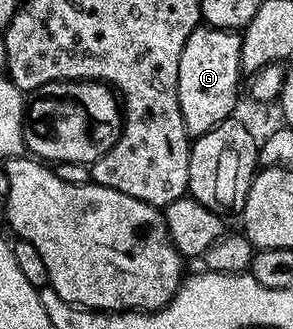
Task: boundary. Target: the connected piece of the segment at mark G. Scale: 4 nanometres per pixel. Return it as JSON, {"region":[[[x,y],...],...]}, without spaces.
{"region":[[[205,24],[196,27],[192,36],[188,36],[184,44],[184,52],[180,52],[180,68],[178,69],[178,99],[187,134],[191,136],[206,134],[213,126],[218,126],[233,115],[234,105],[240,97],[238,81],[241,78],[244,78],[241,33],[233,30],[217,30]]]}

